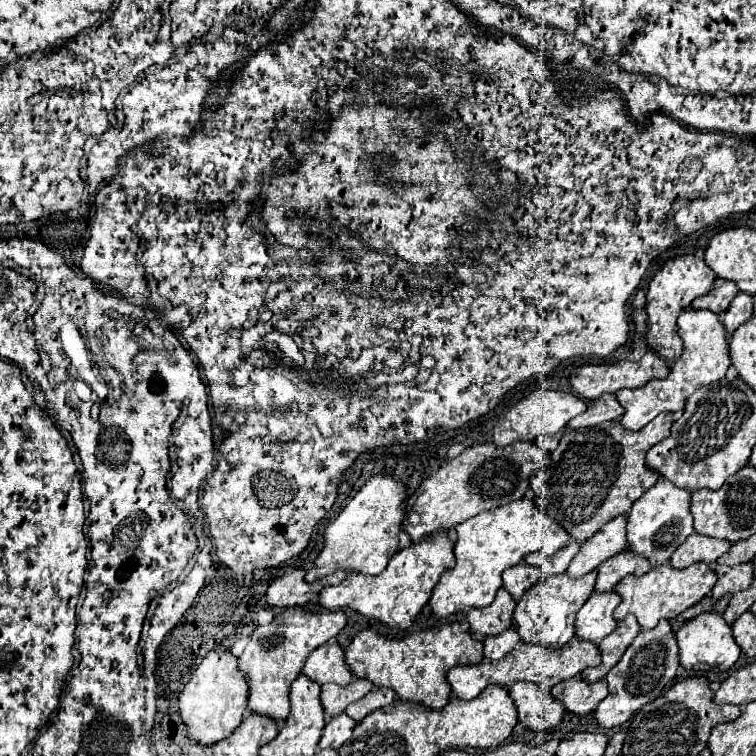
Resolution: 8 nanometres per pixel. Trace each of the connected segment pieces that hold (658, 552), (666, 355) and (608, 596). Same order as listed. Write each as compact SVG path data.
M658 480L636 504L632 504L628 512L628 524L626 524L626 540L628 550L644 556L652 568L664 564L670 560L672 552L684 544L684 540L694 532L692 526L692 514L690 514L690 496L692 492L684 492L684 488L676 488L674 484L668 484L668 480Z
M678 256L670 262L664 264L664 268L660 272L656 272L656 276L650 282L648 294L646 294L646 312L650 318L650 326L648 326L648 346L654 352L660 352L660 358L674 362L680 354L682 354L682 340L678 336L678 316L682 310L690 308L692 300L698 296L706 296L712 290L714 284L714 272L706 266L704 260L700 260L698 256Z
M616 592L596 594L586 600L586 604L578 610L576 616L576 638L598 644L602 638L614 632L616 620L612 618L614 608L620 604L620 596Z

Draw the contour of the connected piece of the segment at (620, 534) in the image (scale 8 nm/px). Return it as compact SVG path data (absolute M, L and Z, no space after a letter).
M620 516L620 520L610 520L608 524L604 524L604 528L600 528L600 532L592 540L586 540L580 546L580 552L572 558L566 574L570 578L580 578L596 570L604 560L622 552L626 548L624 524L626 516Z

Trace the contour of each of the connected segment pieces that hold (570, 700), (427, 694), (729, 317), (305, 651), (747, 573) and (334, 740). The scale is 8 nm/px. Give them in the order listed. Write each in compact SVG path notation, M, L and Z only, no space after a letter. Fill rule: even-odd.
M576 676L576 680L564 680L564 684L556 684L556 688L552 688L552 696L562 702L568 712L578 716L592 712L606 698L606 694L606 682L588 684L580 676Z
M458 622L440 624L400 638L384 638L374 630L362 630L348 644L344 656L346 666L356 678L366 678L374 686L392 688L400 700L440 710L450 698L446 682L448 670L454 666L474 666L482 662L482 642L474 640L470 632L464 632Z
M742 292L732 300L732 308L728 308L728 312L724 312L724 316L720 316L720 322L724 324L728 334L734 334L738 330L738 326L746 324L752 318L752 298L744 296Z
M304 608L284 610L268 626L259 626L251 635L250 646L238 658L238 668L248 680L248 710L268 716L276 722L286 720L290 714L290 684L298 678L306 658L312 650L332 640L346 626L344 612L308 612Z
M714 564L712 566L714 572L718 574L718 582L716 586L712 588L710 596L712 600L718 600L726 594L736 594L740 590L746 590L754 576L752 576L752 564L742 564L742 566L720 566L720 564Z
M346 714L328 720L328 724L326 724L324 732L322 732L322 738L320 738L320 748L338 750L346 740L350 740L354 726L356 726L354 720L350 720Z

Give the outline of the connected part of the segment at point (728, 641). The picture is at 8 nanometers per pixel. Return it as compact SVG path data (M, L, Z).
M716 612L700 614L698 618L682 624L676 632L676 642L680 650L680 666L688 672L726 672L740 658L740 648L732 640L732 628L724 624L724 618Z

